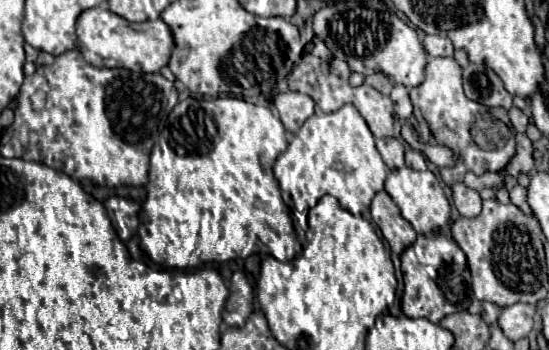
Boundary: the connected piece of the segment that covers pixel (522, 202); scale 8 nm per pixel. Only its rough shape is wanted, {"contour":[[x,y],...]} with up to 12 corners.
{"contour":[[521,185],[509,191],[511,203],[525,215],[531,215],[527,205],[527,189]]}

